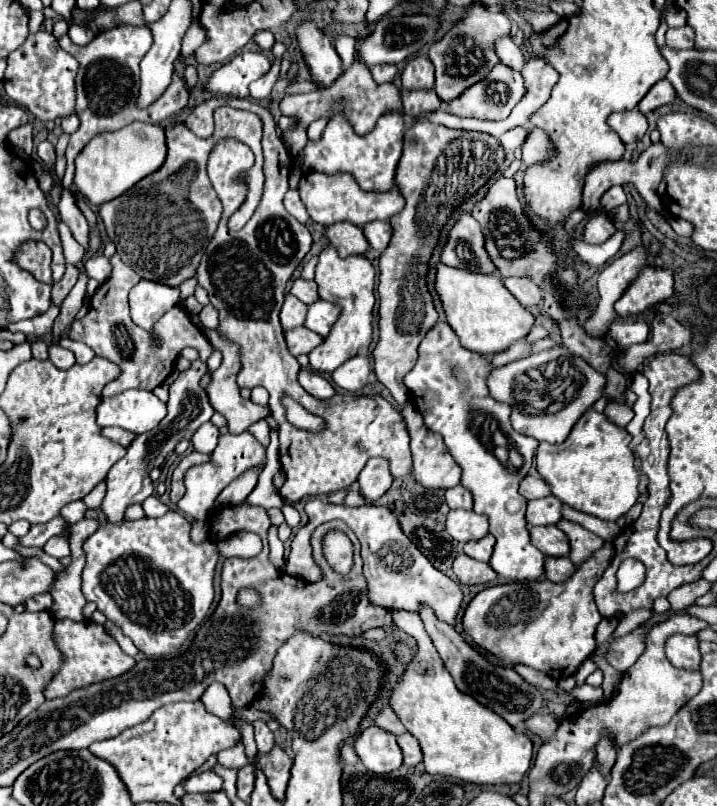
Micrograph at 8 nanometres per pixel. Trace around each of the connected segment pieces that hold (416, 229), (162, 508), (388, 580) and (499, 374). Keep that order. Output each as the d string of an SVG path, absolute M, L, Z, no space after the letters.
M418 120L404 130L404 152L396 168L396 188L402 192L406 206L390 218L392 240L380 256L380 284L378 284L380 340L372 352L376 378L390 390L390 394L400 406L404 406L410 400L406 396L408 392L404 392L404 376L406 372L410 372L410 368L418 360L418 346L422 338L436 324L436 310L432 306L432 296L426 288L424 276L428 272L426 264L428 264L430 252L438 242L438 230L454 212L454 206L458 206L468 196L476 194L476 190L486 184L486 180L500 168L500 162L504 162L504 150L494 136L480 134L480 132L466 132L466 130L450 130L446 126L438 126L428 120Z
M150 496L142 506L144 506L144 512L148 518L158 518L168 512L168 506L158 496Z
M312 498L306 504L306 514L308 514L308 524L296 532L292 538L292 550L290 556L286 558L286 572L290 576L298 576L302 580L322 580L322 568L316 564L312 556L312 546L310 546L310 536L312 532L330 520L342 520L346 522L354 534L360 540L362 546L362 560L364 560L364 578L368 584L368 594L370 602L374 606L382 608L392 608L392 610L408 610L408 612L420 612L420 608L432 608L438 620L454 626L456 616L460 612L462 604L462 590L460 586L438 572L422 552L408 540L408 536L400 530L400 524L396 516L384 508L384 506L358 506L350 508L344 504L326 504L324 500Z
M556 346L540 354L494 368L486 380L490 396L512 408L512 426L536 440L562 444L576 420L602 396L606 378L582 358Z

